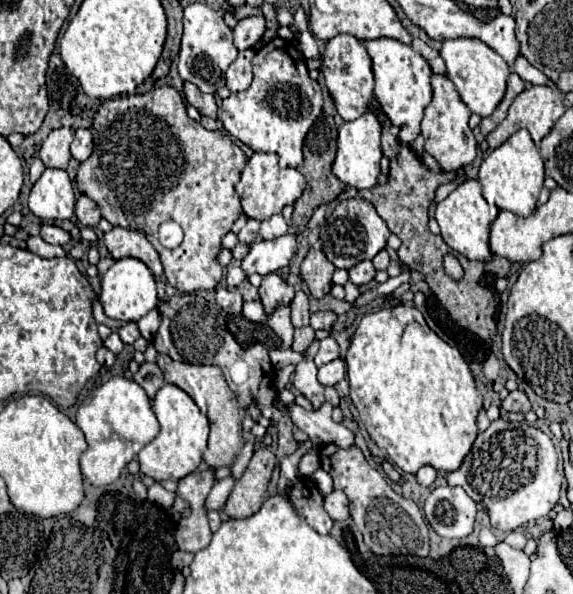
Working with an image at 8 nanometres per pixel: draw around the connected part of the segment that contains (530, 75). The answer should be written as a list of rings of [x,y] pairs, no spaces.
[[[519,56],[517,60],[515,60],[515,64],[511,66],[511,72],[515,72],[515,74],[519,74],[525,82],[531,82],[531,84],[541,84],[541,86],[551,86],[551,88],[555,88],[555,84],[541,72],[541,70],[537,70],[537,68],[533,68],[523,56]]]

